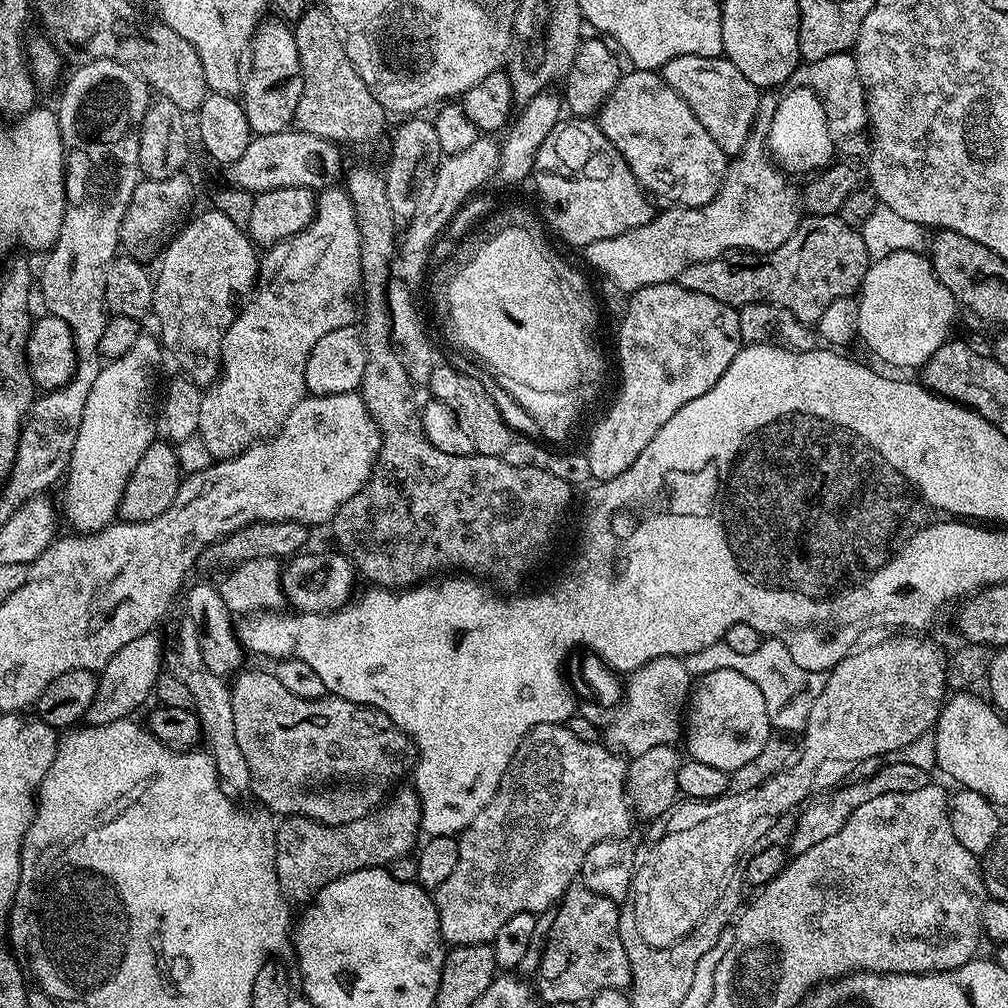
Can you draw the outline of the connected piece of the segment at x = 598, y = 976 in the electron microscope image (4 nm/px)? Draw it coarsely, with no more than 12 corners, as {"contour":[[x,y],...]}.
{"contour":[[573,882],[534,988],[591,1001],[632,983],[617,901]]}

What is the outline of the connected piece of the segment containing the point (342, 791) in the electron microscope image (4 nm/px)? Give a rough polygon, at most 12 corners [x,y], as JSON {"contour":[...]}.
{"contour":[[237,671],[234,738],[280,818],[349,824],[404,772],[385,712]]}

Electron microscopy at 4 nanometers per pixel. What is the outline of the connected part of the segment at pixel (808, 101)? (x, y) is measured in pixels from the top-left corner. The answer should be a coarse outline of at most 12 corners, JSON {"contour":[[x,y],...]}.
{"contour":[[807,85],[781,97],[769,153],[789,173],[833,161],[824,103]]}

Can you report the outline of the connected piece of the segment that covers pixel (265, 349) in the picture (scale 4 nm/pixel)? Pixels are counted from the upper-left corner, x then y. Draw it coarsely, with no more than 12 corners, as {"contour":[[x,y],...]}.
{"contour":[[328,186],[263,253],[203,389],[213,461],[275,436],[356,324],[360,231]]}

